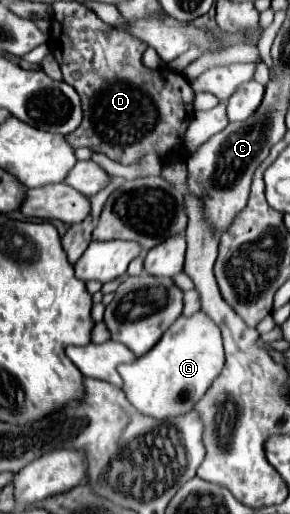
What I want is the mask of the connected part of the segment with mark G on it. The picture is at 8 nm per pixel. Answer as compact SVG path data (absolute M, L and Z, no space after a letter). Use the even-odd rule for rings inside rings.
M196 311L190 317L180 315L170 329L164 331L162 339L154 345L154 349L150 349L150 353L138 357L134 363L120 365L118 373L124 379L122 389L136 411L166 419L192 411L196 401L220 375L224 361L226 357L218 325L204 311Z

